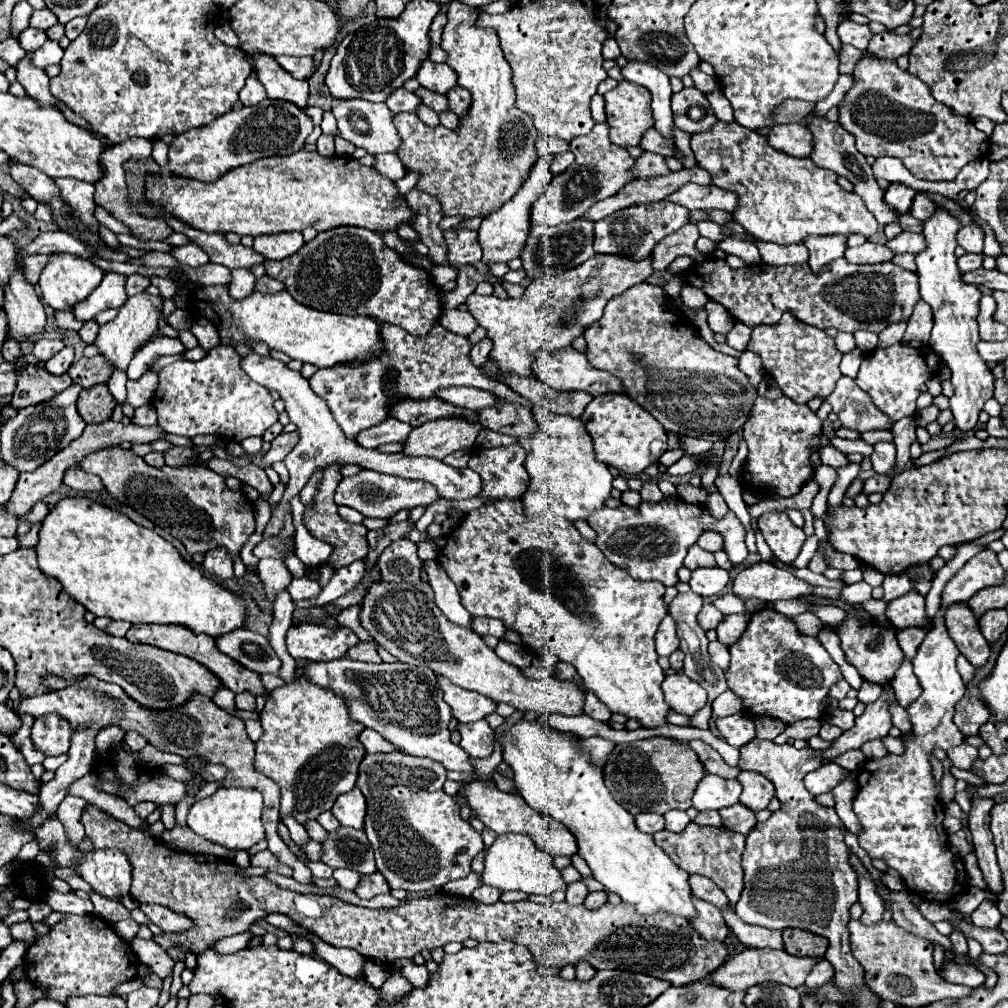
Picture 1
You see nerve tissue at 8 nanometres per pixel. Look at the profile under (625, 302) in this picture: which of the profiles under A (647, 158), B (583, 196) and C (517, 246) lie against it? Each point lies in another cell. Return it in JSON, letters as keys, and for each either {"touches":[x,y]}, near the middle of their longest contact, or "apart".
{"A":"apart","B":"apart","C":"apart"}

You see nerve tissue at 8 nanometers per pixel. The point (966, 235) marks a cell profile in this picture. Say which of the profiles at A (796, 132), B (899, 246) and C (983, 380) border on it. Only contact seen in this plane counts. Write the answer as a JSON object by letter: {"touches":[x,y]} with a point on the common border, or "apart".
{"A":"apart","B":"apart","C":{"touches":[956,234]}}

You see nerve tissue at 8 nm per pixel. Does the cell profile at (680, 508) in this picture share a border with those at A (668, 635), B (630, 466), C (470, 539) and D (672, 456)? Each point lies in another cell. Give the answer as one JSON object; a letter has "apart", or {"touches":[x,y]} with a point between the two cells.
{"A":"apart","B":"apart","C":{"touches":[626,570]},"D":"apart"}

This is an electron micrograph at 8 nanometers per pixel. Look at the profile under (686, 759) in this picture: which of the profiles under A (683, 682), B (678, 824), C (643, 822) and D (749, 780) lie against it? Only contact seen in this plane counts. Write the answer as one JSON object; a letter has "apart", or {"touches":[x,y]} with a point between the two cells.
{"A":"apart","B":{"touches":[673,809]},"C":{"touches":[649,812]},"D":"apart"}

